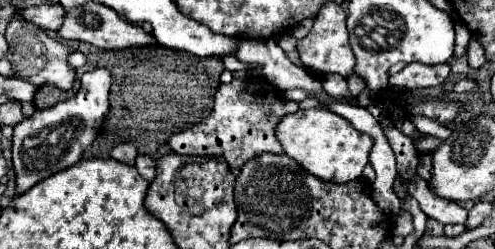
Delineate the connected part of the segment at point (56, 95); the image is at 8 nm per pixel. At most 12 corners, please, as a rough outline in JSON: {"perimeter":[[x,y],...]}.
{"perimeter":[[45,84],[37,90],[33,102],[37,110],[61,102],[67,92]]}

